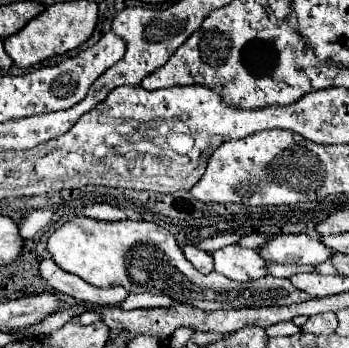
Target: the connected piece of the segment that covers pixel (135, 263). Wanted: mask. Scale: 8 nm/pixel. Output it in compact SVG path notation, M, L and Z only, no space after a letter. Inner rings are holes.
M76 216L48 238L48 252L62 270L80 276L96 288L122 286L130 294L162 294L176 302L190 304L202 310L242 306L292 306L310 298L306 292L296 290L290 280L284 278L264 276L258 280L234 282L218 272L200 274L184 258L182 248L176 244L176 238L166 228L144 220L98 222L86 216Z

